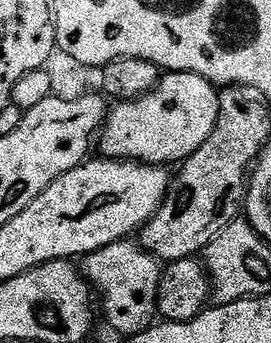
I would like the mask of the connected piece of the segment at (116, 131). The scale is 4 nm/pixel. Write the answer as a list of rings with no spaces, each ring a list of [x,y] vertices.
[[[170,71],[156,88],[137,99],[126,99],[107,112],[98,135],[98,147],[109,159],[157,165],[183,164],[214,133],[220,108],[217,84],[189,71]]]

